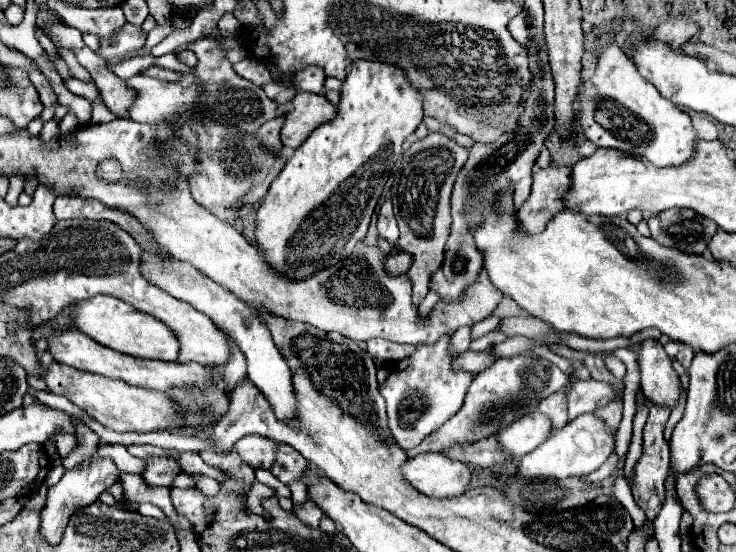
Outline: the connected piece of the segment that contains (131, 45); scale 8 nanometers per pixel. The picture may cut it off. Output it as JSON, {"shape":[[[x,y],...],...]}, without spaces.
{"shape":[[[125,24],[119,32],[115,32],[111,36],[111,40],[101,40],[97,54],[103,56],[103,60],[107,62],[119,62],[125,54],[129,52],[137,52],[143,48],[147,40],[147,34],[143,32],[141,26],[133,26],[133,24]]]}

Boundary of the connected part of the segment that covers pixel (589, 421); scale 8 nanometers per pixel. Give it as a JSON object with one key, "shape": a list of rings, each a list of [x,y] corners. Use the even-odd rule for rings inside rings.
{"shape":[[[593,412],[583,414],[569,422],[565,428],[555,430],[553,436],[543,442],[537,450],[529,452],[519,460],[517,476],[523,478],[567,478],[587,476],[597,470],[615,452],[615,430],[607,428]]]}

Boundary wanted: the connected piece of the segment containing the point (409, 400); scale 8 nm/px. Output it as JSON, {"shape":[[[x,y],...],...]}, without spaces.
{"shape":[[[449,338],[437,344],[419,344],[413,356],[389,368],[389,376],[379,384],[379,392],[387,402],[389,430],[401,450],[415,448],[427,434],[445,424],[461,406],[465,392],[473,380],[471,372],[453,372],[453,356],[449,354]]]}

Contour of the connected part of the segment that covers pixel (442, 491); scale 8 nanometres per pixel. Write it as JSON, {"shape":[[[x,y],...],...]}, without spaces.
{"shape":[[[425,452],[403,464],[403,476],[431,498],[461,496],[471,482],[471,468],[441,452]]]}

